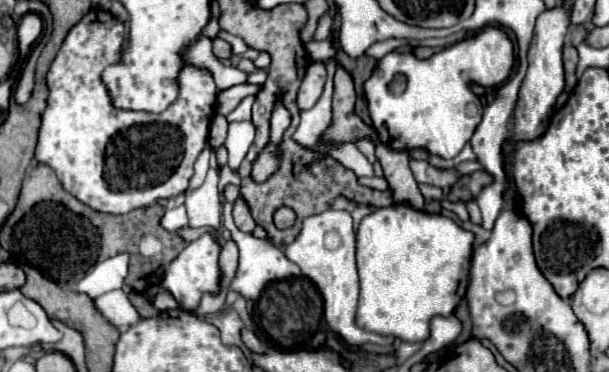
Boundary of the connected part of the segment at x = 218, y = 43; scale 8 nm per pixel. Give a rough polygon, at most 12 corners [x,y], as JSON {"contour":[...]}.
{"contour":[[214,38],[216,58],[232,56],[232,46],[222,38]]}

